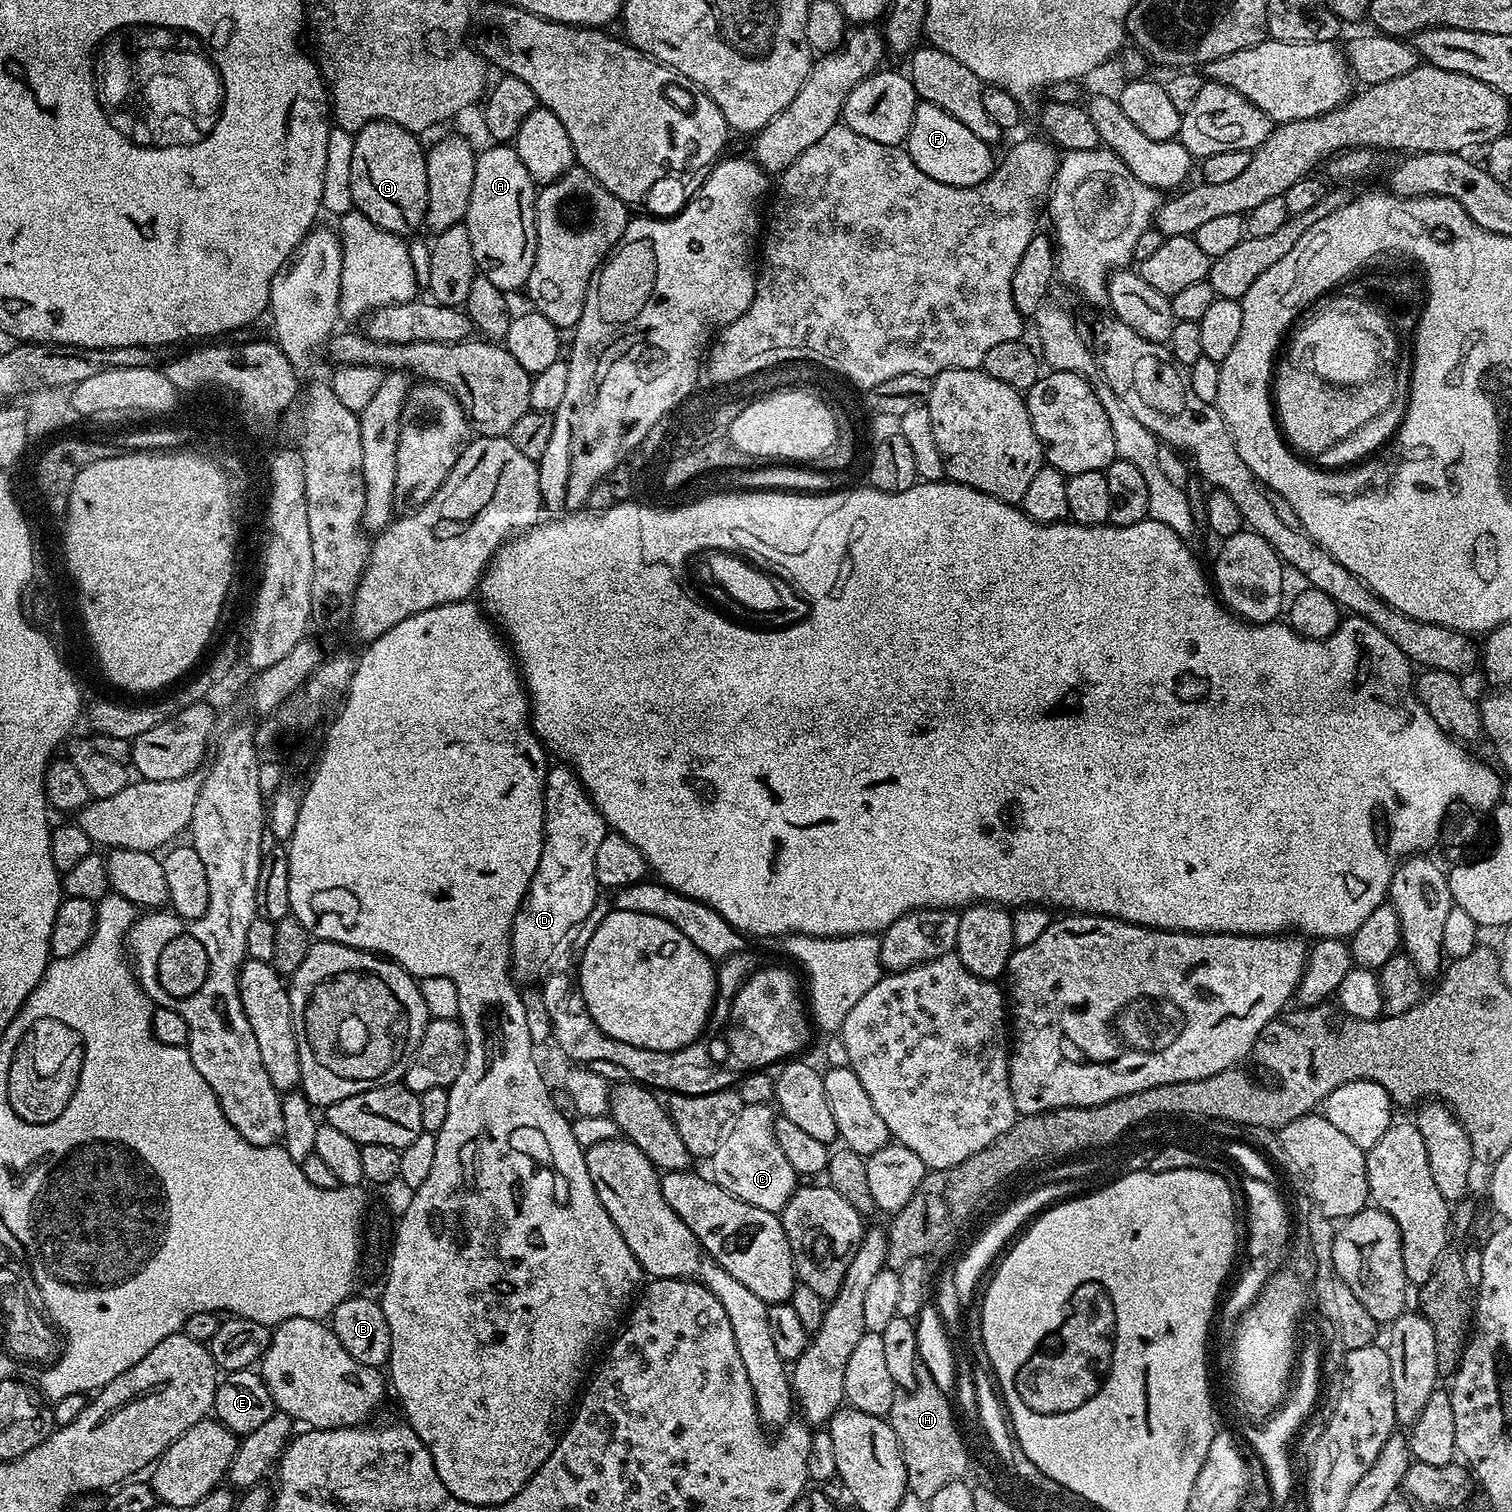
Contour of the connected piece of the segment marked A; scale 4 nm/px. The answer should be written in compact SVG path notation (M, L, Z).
M496 142L476 157L474 190L466 223L479 275L490 278L498 290L513 294L527 285L536 257L536 193L532 175L522 166L515 147Z

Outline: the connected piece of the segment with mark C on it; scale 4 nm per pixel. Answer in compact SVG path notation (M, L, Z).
M743 1105L740 1113L722 1134L718 1150L714 1150L710 1157L710 1176L718 1186L742 1198L742 1202L750 1202L750 1206L758 1206L758 1210L770 1210L779 1214L784 1211L786 1202L790 1202L792 1193L796 1191L798 1177L794 1166L786 1162L786 1154L782 1154L782 1149L774 1138L775 1121L776 1116L769 1105Z

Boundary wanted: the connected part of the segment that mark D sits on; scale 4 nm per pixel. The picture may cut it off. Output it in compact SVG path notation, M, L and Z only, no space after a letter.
M563 762L553 763L544 783L542 858L538 858L538 870L534 870L528 893L512 923L510 971L517 983L533 983L530 981L543 973L545 962L557 953L568 934L581 925L595 906L598 885L594 858L598 858L598 846L602 846L602 838L609 831L608 821L594 806L575 771Z

